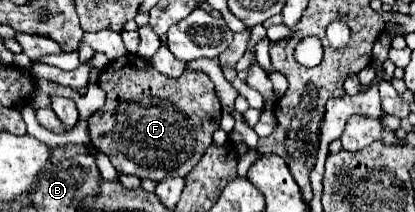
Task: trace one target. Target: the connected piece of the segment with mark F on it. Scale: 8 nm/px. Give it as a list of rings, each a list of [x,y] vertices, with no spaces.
[[[126,54],[112,60],[102,70],[98,84],[106,92],[106,104],[88,120],[90,138],[94,148],[104,152],[114,168],[122,174],[134,174],[138,178],[148,178],[154,182],[160,182],[168,176],[184,178],[194,168],[194,164],[198,164],[202,152],[212,144],[212,134],[220,128],[220,100],[214,92],[212,80],[204,72],[186,70],[180,78],[168,78],[162,76],[150,64],[150,60]]]

